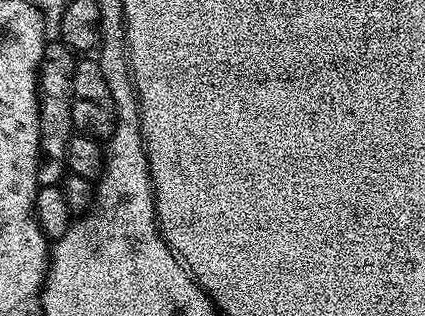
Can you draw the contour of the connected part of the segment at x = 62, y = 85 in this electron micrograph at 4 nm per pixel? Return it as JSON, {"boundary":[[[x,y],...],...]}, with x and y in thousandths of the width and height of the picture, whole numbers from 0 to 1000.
{"boundary":[[[148,133],[106,136],[94,199],[94,478],[99,503],[85,544],[87,585],[139,585],[155,557],[153,494],[160,443],[174,427],[169,399],[169,231],[179,225],[181,180]]]}

